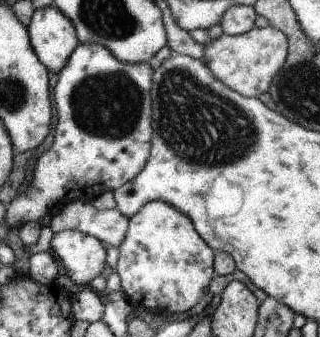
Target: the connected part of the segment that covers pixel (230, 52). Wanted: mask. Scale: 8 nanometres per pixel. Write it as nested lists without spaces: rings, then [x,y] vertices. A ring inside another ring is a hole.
[[[271,25],[265,28],[253,27],[249,32],[239,36],[221,34],[217,40],[211,40],[206,45],[206,58],[211,72],[239,94],[249,98],[261,96],[273,84],[274,78],[282,70],[289,56],[289,39],[283,31]]]

